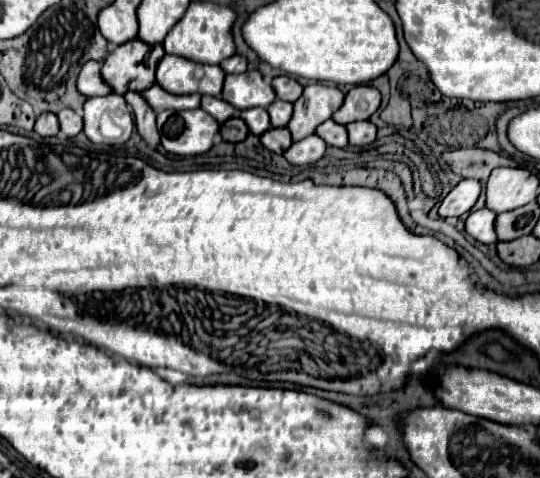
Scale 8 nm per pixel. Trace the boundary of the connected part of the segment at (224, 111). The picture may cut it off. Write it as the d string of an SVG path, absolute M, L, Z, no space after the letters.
M202 96L202 108L210 112L210 116L214 116L220 124L224 124L238 112L232 104L226 104L220 96Z

